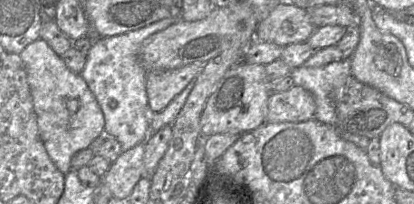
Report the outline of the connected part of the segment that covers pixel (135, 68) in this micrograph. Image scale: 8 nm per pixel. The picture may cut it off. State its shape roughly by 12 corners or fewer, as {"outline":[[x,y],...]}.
{"outline":[[175,23],[97,37],[81,76],[122,151],[172,125],[195,80],[148,106],[140,48]]}

